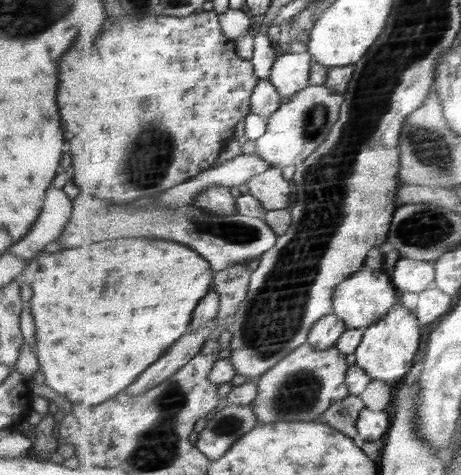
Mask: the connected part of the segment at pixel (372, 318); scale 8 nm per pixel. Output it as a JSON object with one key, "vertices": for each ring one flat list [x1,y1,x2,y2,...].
{"vertices":[[365,266,361,271,346,279,335,292,335,313,339,315,348,329,369,329,387,318,397,306,401,293,394,284,393,275,388,275,382,268,373,269]]}

